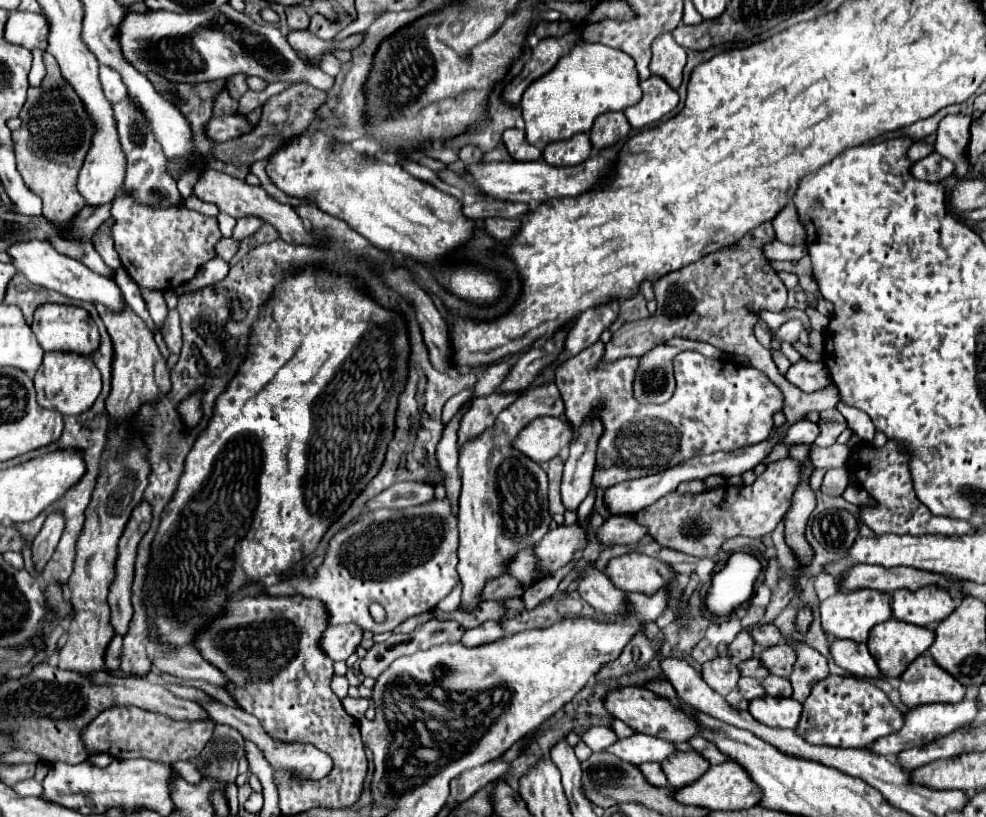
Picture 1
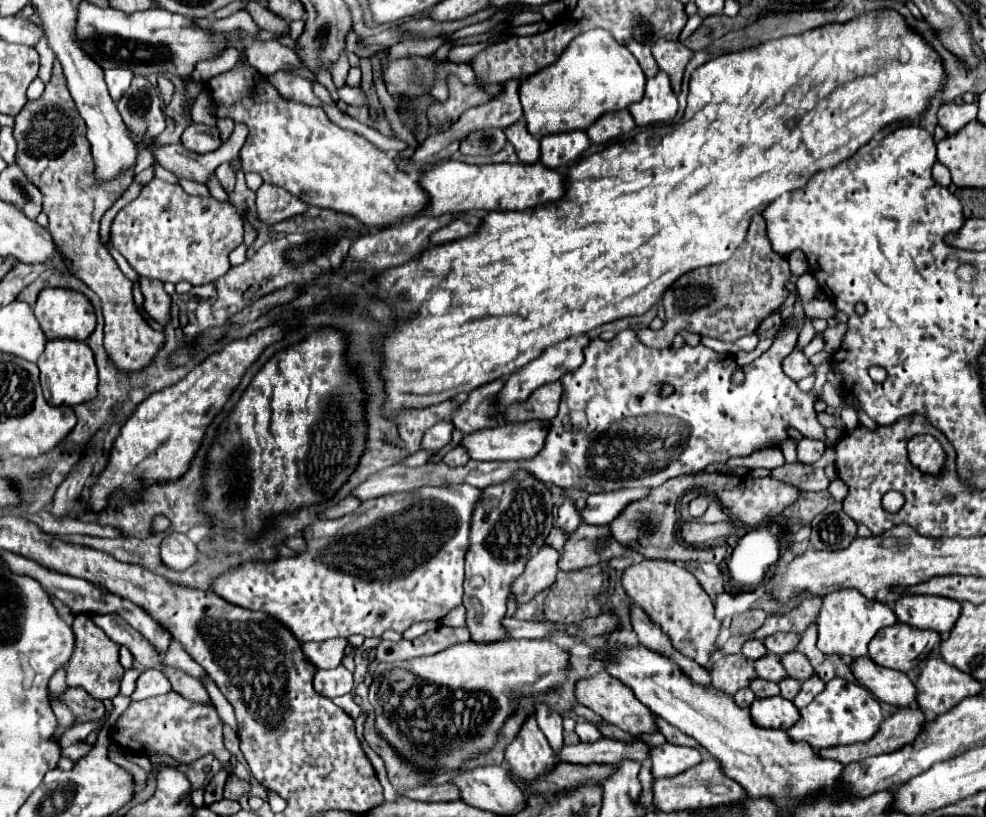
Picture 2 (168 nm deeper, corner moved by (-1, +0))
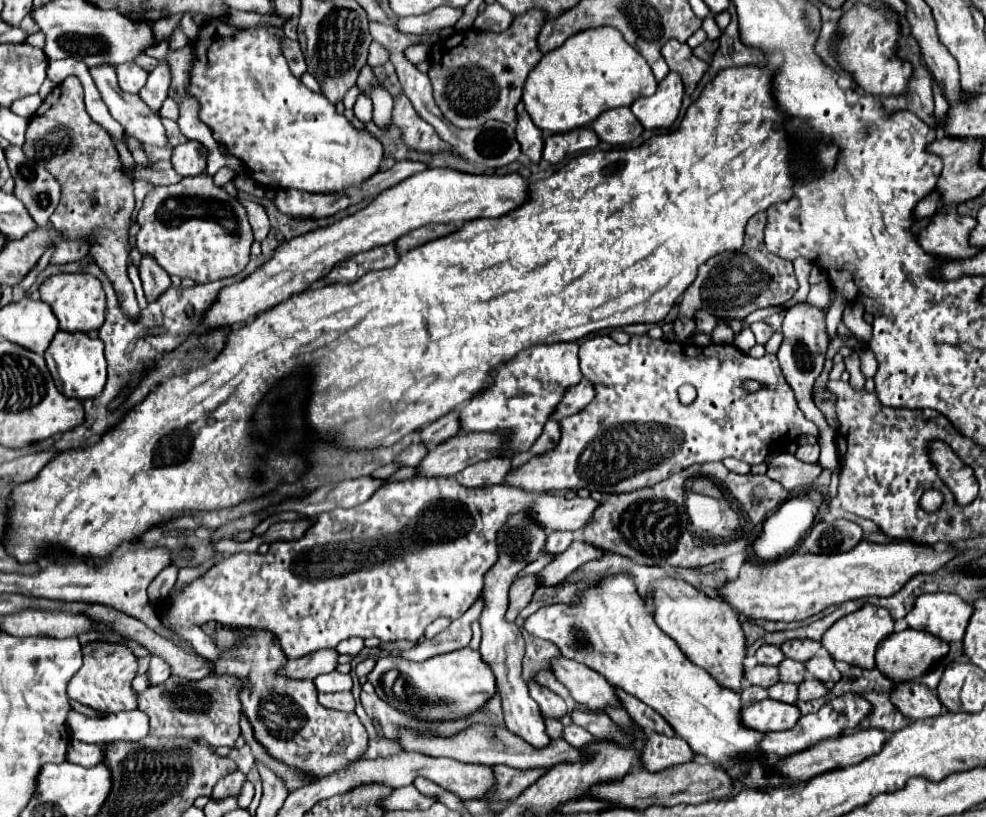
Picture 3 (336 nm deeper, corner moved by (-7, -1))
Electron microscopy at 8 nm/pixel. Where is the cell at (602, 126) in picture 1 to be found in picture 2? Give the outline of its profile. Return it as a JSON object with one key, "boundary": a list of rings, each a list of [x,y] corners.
{"boundary":[[[619,110],[619,112],[607,112],[595,124],[589,126],[587,134],[593,144],[603,144],[609,142],[617,136],[623,136],[635,128],[635,122],[629,114],[629,110]]]}

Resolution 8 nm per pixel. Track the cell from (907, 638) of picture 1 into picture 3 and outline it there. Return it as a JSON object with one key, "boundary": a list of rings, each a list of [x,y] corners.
{"boundary":[[[905,629],[905,631],[899,631],[899,633],[891,633],[885,641],[881,641],[881,645],[877,647],[875,659],[877,659],[877,669],[887,679],[891,679],[893,683],[901,683],[901,681],[919,679],[931,667],[935,667],[947,653],[949,653],[949,645],[945,645],[945,641],[933,637],[931,633]]]}

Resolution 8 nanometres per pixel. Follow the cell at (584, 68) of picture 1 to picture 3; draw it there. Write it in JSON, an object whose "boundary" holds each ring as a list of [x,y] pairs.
{"boundary":[[[593,27],[569,37],[561,49],[545,53],[523,85],[523,103],[541,131],[565,133],[591,125],[603,111],[631,107],[639,97],[651,97],[657,81],[649,63],[613,27]]]}

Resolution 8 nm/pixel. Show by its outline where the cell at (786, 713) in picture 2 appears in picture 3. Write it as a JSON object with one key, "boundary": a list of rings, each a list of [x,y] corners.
{"boundary":[[[763,699],[751,705],[743,705],[741,723],[759,733],[791,729],[801,717],[801,713],[795,705],[787,705],[787,703],[779,705],[779,703],[781,701],[775,701],[775,699]]]}

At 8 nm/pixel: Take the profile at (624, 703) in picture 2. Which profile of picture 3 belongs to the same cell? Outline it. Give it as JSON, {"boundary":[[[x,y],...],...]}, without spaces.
{"boundary":[[[553,657],[551,671],[557,681],[569,689],[573,701],[589,711],[601,711],[605,705],[619,705],[615,687],[609,685],[609,681],[597,671],[567,657]]]}

